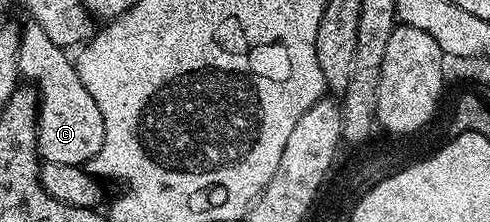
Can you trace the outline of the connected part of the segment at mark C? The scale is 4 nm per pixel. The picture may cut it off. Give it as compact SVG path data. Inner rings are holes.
M28 24L22 27L19 36L19 72L28 83L33 84L39 99L39 131L37 144L39 156L43 162L53 164L73 164L86 167L101 152L101 144L105 144L105 120L99 107L99 102L89 96L89 88L81 84L81 76L77 76L75 63L69 57L68 51L62 46L53 44L45 32L37 25Z

